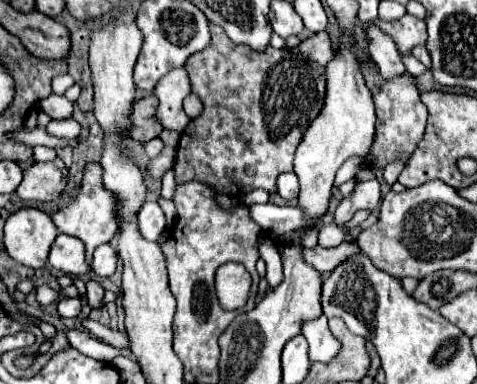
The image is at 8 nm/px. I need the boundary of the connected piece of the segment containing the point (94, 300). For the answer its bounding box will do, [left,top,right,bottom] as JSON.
[87,281,103,309]

